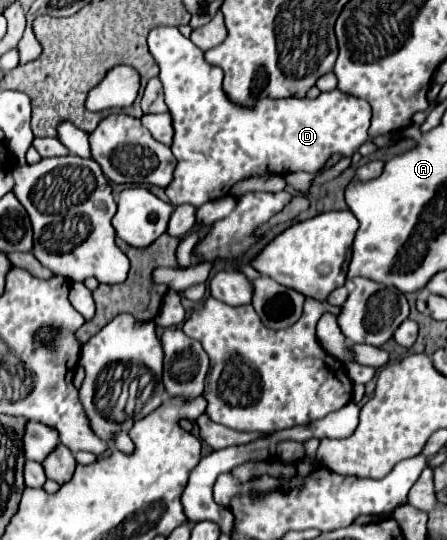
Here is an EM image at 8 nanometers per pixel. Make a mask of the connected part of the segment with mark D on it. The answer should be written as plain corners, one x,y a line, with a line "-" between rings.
158,27
150,31
148,46
154,60
160,66
160,80
164,84
166,106
172,116
174,140
172,154
176,158
174,178
164,188
168,200
174,206
180,204
196,204
222,198
230,192
230,188
250,176
262,174
290,174
290,172
316,172
324,166
324,162
332,154
352,156
364,142
368,142
368,126
370,126
370,104
352,94
340,92
320,92
318,98
262,98
256,106
238,106
228,100
222,90
222,74
220,68
206,64
204,52
190,40
180,34
177,27

